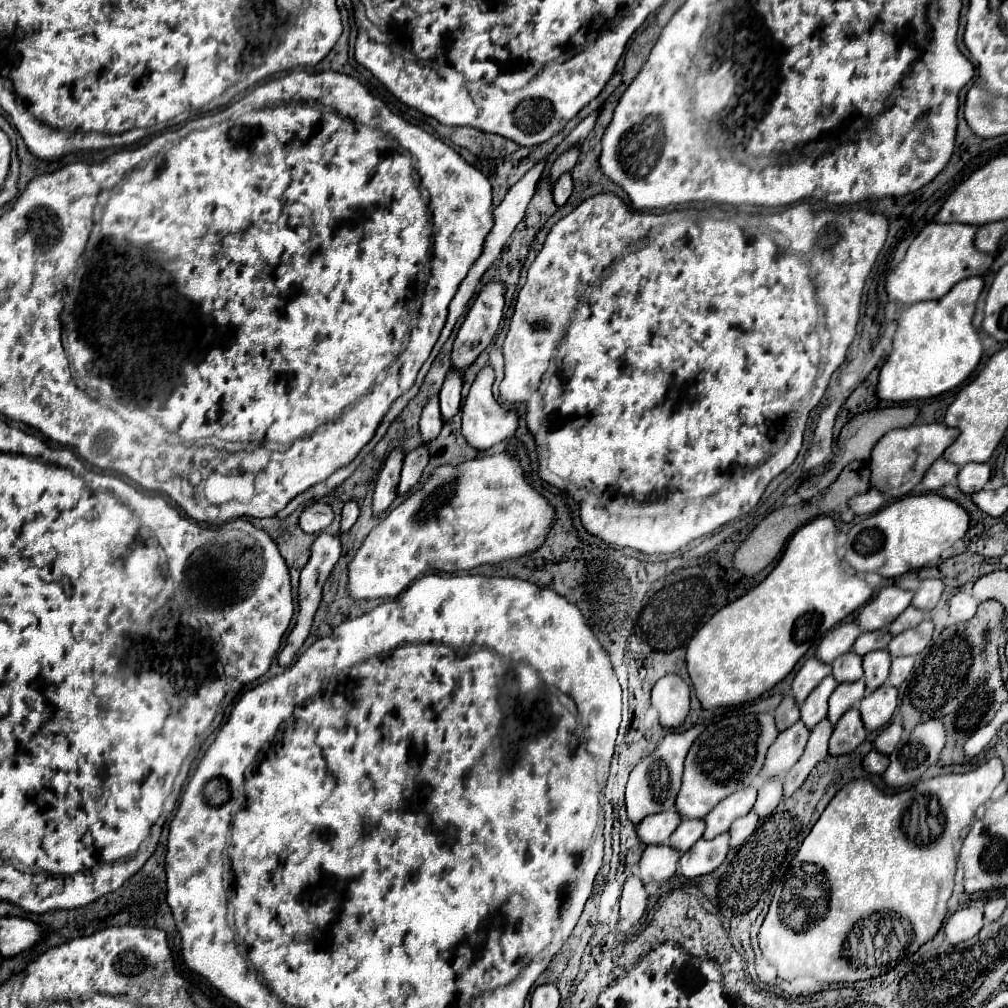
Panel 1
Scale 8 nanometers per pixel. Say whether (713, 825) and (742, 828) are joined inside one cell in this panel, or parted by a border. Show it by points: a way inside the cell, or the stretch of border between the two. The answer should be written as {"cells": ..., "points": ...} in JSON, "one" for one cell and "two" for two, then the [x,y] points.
{"cells":"two","points":[[729,832],[733,821],[736,821],[739,817],[744,817],[753,810]]}

